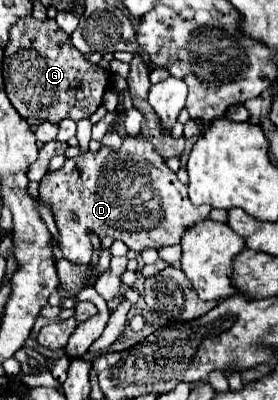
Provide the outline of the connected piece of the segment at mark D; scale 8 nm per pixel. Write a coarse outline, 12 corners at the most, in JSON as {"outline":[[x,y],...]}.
{"outline":[[137,137],[41,179],[63,257],[85,231],[131,251],[179,245],[211,213]]}

